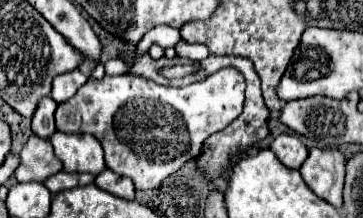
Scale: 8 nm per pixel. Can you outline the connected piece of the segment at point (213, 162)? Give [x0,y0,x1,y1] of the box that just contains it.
[161,54,269,190]

